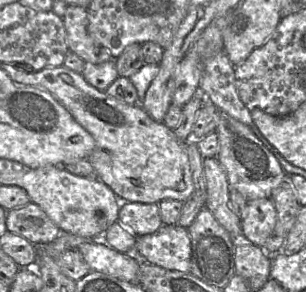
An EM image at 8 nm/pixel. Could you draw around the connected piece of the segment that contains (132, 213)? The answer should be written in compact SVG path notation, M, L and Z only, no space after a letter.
M158 203L125 204L119 208L118 221L137 237L152 234L163 225Z

